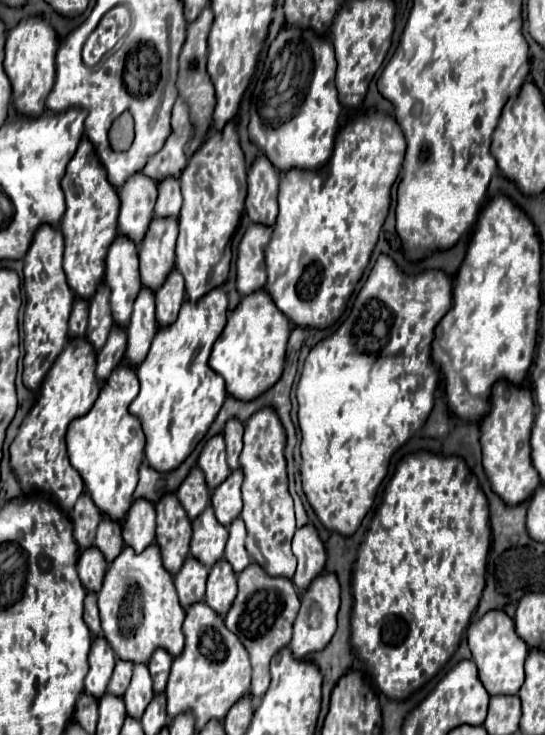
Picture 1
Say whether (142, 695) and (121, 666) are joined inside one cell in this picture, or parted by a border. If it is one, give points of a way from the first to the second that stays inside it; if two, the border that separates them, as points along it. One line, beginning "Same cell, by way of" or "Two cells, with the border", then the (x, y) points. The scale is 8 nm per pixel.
Two cells, with the border (123, 698), (124, 693), (126, 693), (131, 683), (134, 664)

